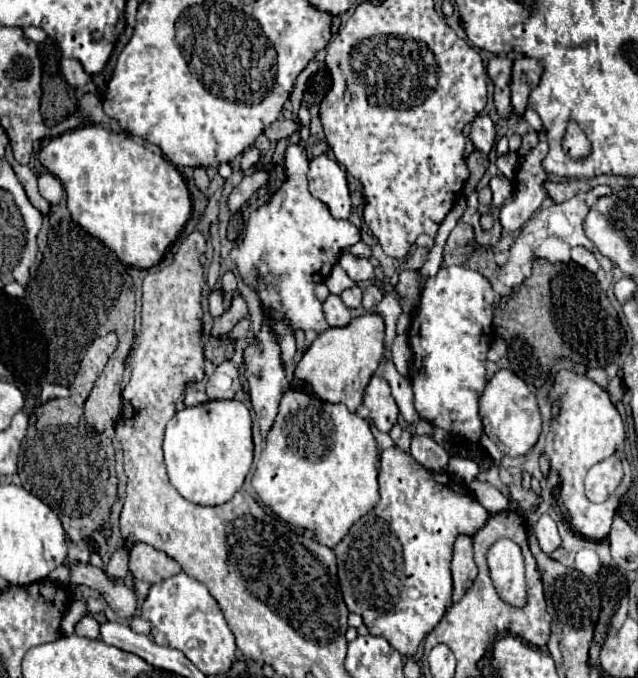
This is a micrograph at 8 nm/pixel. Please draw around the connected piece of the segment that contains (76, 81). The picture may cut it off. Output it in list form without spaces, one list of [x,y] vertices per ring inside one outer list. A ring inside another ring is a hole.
[[[63,59],[61,61],[61,73],[67,79],[67,83],[73,85],[73,89],[81,89],[89,81],[89,75],[83,71],[83,67],[77,59]]]

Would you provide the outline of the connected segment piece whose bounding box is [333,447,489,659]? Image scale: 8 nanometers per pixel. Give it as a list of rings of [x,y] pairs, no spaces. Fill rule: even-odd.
[[[397,447],[383,451],[379,503],[351,527],[347,537],[333,549],[337,555],[339,585],[349,613],[363,617],[369,635],[385,637],[403,657],[411,659],[421,641],[437,627],[445,609],[451,605],[453,541],[461,533],[473,535],[487,523],[487,519],[489,513],[485,507],[449,473],[427,471],[411,455],[399,451]]]

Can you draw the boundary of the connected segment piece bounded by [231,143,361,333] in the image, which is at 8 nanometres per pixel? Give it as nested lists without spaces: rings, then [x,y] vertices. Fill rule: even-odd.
[[[295,143],[285,151],[287,181],[281,189],[257,211],[251,213],[241,247],[231,253],[245,283],[251,283],[259,299],[271,305],[275,315],[281,315],[293,329],[315,329],[323,333],[329,325],[325,321],[321,303],[313,289],[317,283],[327,281],[339,255],[361,241],[355,225],[331,217],[325,203],[315,199],[307,189],[309,159],[305,149]]]

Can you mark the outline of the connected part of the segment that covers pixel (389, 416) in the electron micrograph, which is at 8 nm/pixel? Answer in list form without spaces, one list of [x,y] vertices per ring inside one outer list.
[[[377,373],[373,375],[373,379],[369,381],[369,385],[365,389],[363,405],[371,411],[371,419],[381,433],[389,433],[391,427],[397,423],[397,417],[399,417],[397,403],[391,397],[389,383],[383,377],[379,377]]]

